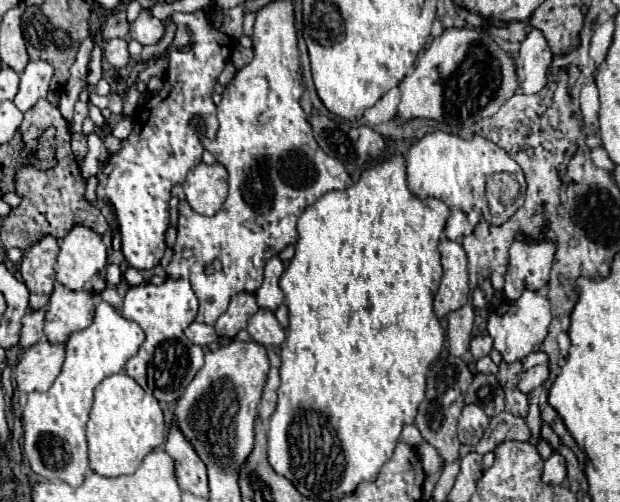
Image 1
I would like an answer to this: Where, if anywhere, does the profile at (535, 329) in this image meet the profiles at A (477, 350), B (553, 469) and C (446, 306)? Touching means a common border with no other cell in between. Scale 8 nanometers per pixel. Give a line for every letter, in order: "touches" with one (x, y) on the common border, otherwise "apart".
A: touches (490, 336)
B: apart
C: apart

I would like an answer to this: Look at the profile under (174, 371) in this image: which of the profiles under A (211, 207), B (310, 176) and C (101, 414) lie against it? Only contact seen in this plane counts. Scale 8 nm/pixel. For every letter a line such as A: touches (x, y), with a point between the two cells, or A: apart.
A: apart
B: touches (191, 289)
C: touches (141, 386)

